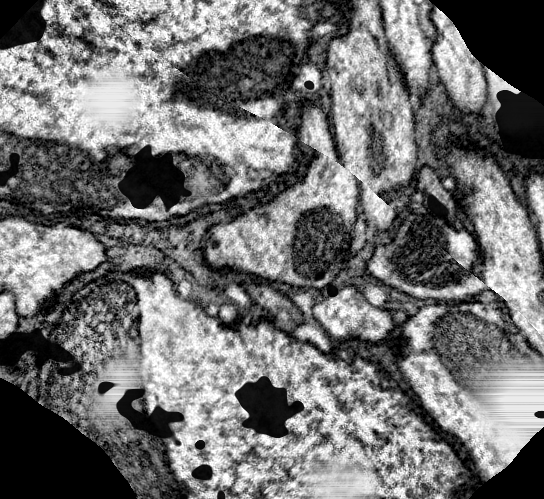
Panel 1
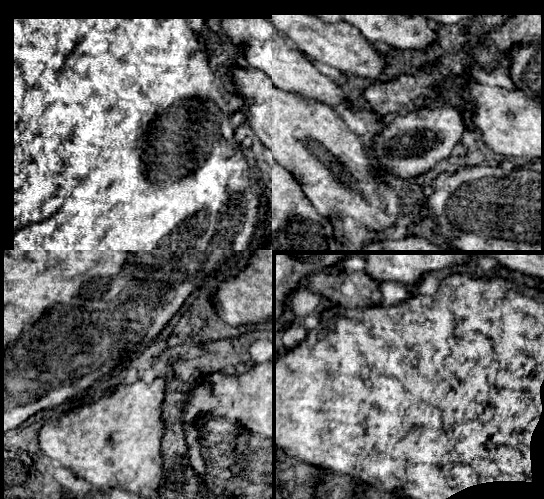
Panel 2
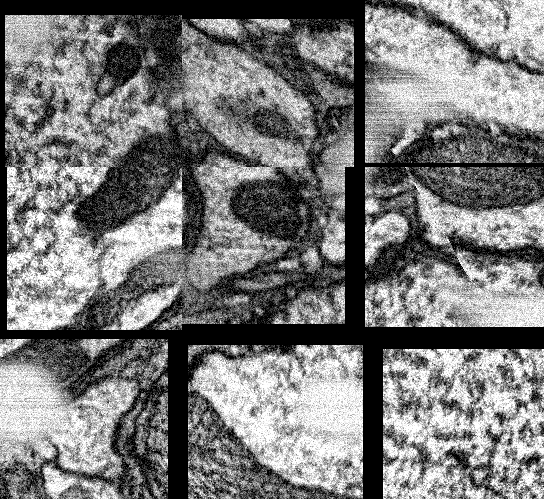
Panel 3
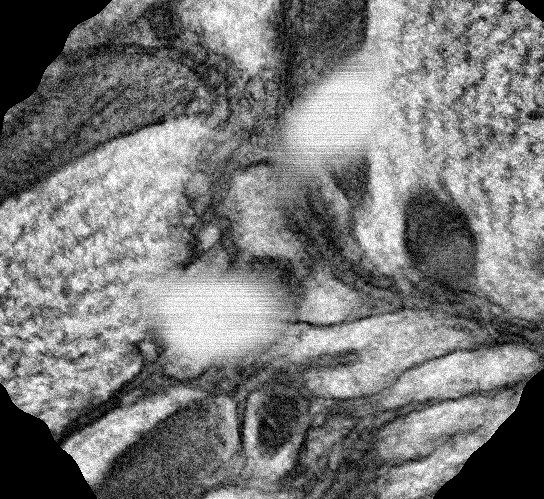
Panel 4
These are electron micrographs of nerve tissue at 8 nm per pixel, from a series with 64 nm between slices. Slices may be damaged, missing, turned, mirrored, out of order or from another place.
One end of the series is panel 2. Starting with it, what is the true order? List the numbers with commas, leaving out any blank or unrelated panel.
2, 4, 1, 3

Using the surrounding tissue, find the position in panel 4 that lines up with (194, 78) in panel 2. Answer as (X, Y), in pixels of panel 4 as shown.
(485, 302)

